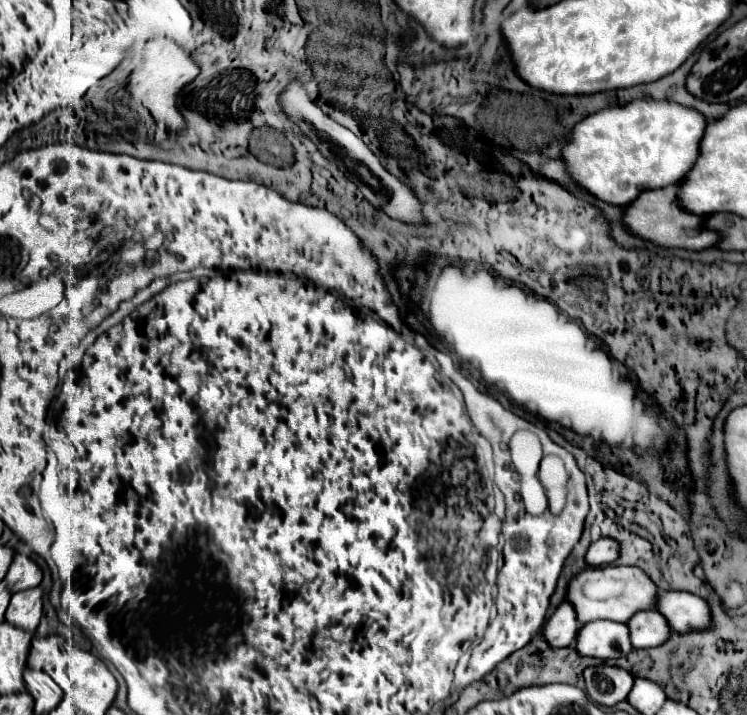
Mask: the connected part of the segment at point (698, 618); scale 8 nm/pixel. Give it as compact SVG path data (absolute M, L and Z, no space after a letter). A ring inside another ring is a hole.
M661 591L657 593L657 611L669 621L669 629L675 633L689 633L707 629L711 625L711 611L707 601L685 591Z

